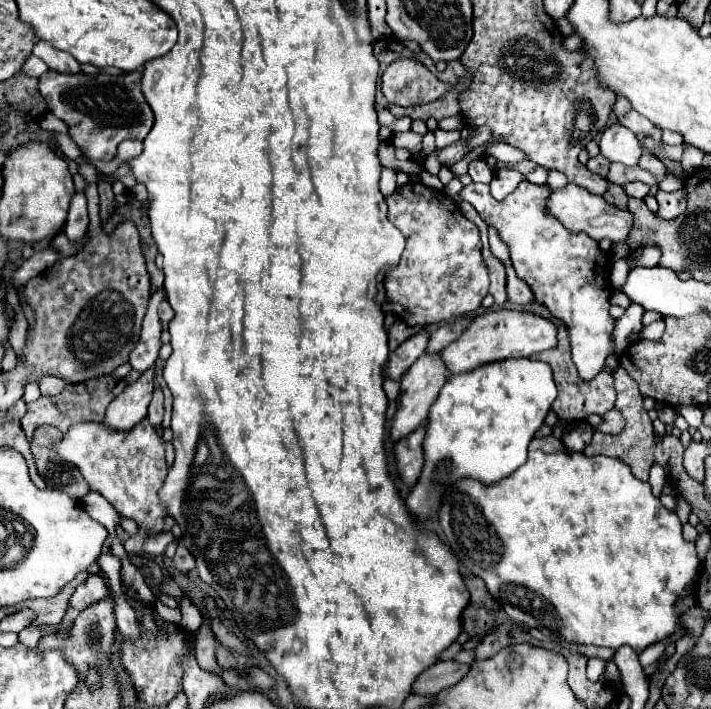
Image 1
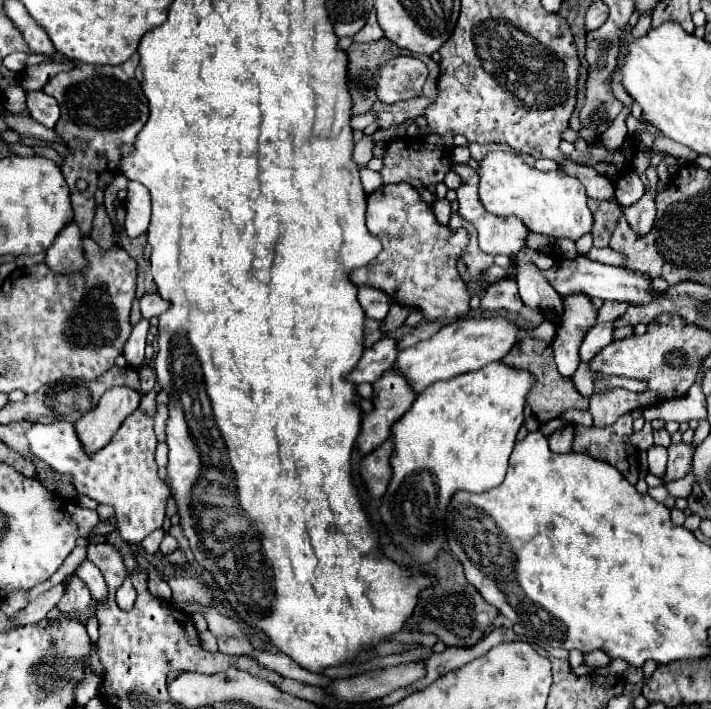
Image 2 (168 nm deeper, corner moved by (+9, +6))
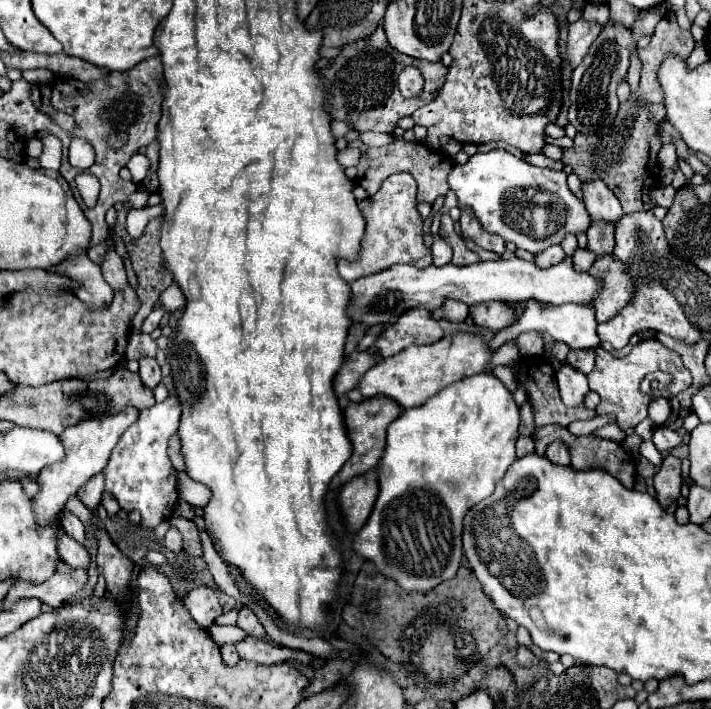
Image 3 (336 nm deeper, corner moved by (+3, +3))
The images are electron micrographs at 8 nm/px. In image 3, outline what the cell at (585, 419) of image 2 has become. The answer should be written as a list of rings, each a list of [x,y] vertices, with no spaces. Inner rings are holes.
[[[610,422],[610,424],[606,424],[606,426],[602,426],[602,428],[598,428],[596,432],[594,432],[598,438],[610,438],[610,440],[626,440],[626,434],[618,428],[618,424],[616,422]]]

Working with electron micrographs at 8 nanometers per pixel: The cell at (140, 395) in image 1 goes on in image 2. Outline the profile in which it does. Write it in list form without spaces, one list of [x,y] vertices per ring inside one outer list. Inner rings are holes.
[[[130,387],[108,389],[98,401],[96,409],[90,409],[84,417],[74,423],[76,435],[88,455],[108,445],[110,437],[118,431],[122,421],[136,411],[140,395]]]

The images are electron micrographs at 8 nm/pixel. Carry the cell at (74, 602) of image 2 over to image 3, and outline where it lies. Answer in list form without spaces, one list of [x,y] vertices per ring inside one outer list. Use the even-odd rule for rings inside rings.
[[[58,564],[58,572],[46,580],[46,584],[14,584],[4,598],[4,610],[10,610],[14,602],[24,598],[38,598],[50,608],[60,608],[64,602],[82,594],[88,584],[88,574],[82,568],[72,568],[68,564]]]

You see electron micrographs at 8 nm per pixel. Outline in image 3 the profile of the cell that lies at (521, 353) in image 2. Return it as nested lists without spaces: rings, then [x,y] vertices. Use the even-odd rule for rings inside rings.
[[[524,356],[524,358],[520,358],[520,362],[516,366],[516,380],[524,388],[528,400],[532,404],[534,420],[536,420],[538,428],[548,426],[548,424],[568,426],[574,420],[592,420],[592,418],[596,418],[596,412],[588,410],[584,404],[570,408],[570,406],[566,406],[562,402],[560,392],[558,392],[558,384],[556,384],[556,372],[554,372],[552,364],[544,356]]]

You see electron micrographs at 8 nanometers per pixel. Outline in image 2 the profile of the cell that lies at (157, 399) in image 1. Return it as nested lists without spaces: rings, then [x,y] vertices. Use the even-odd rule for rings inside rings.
[[[142,365],[142,367],[138,369],[138,375],[140,375],[142,391],[144,391],[144,393],[152,391],[154,385],[156,385],[156,373],[154,373],[154,369],[152,369],[150,365]]]

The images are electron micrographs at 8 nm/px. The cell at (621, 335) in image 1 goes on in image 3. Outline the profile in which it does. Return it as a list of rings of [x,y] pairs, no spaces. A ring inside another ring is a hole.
[[[590,348],[590,350],[570,350],[566,362],[578,370],[582,370],[584,374],[588,374],[592,368],[594,368],[594,360],[596,360],[596,350]]]

